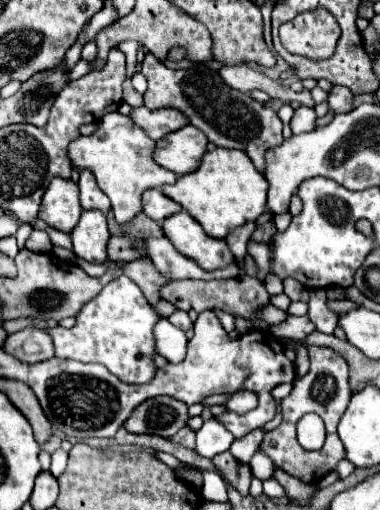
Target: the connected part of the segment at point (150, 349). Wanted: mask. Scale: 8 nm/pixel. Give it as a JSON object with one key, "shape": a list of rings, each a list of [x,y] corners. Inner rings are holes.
{"shape":[[[119,276],[81,308],[81,312],[75,316],[77,322],[71,330],[55,326],[47,332],[55,344],[55,358],[99,362],[121,382],[145,384],[157,372],[153,360],[153,356],[157,354],[153,328],[159,318],[161,316],[145,300],[143,292],[127,276]]]}

